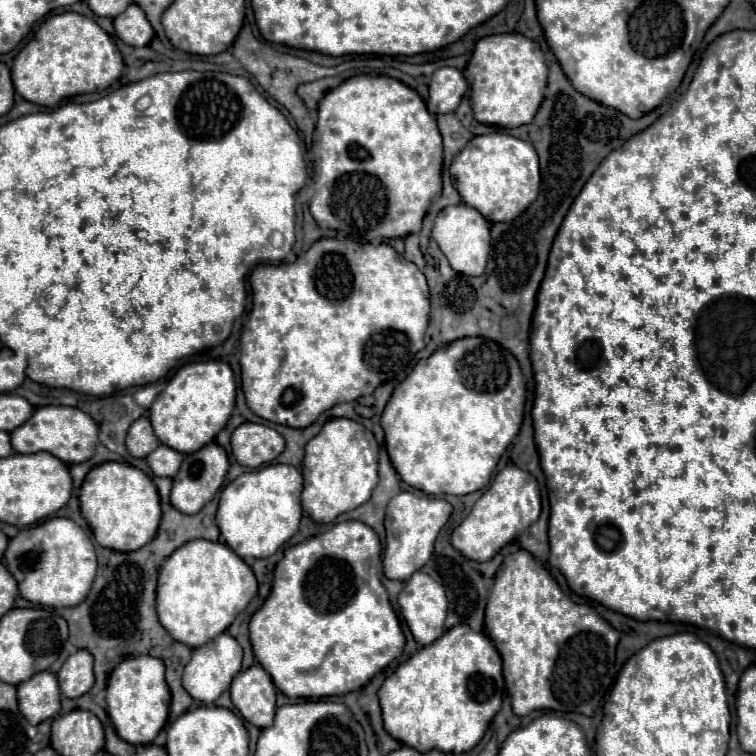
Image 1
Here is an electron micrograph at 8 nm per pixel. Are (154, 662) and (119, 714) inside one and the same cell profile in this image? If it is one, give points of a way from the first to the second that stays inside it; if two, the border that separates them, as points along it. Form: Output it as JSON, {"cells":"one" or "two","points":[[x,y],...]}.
{"cells":"one","points":[[132,710]]}

